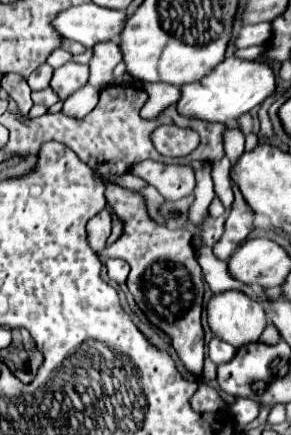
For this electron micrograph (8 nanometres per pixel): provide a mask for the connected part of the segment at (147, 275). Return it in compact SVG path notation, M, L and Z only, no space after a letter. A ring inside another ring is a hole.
M116 187L116 199L112 209L124 223L124 231L114 247L104 249L106 257L124 259L130 265L128 291L132 293L140 311L148 321L164 331L184 367L196 377L198 391L190 399L190 407L198 413L216 413L224 407L224 401L216 389L208 387L202 381L202 367L206 357L204 331L202 331L202 297L204 297L204 279L202 269L196 261L196 251L192 247L192 237L184 229L168 229L154 219L150 219L146 209L146 199L138 191Z

